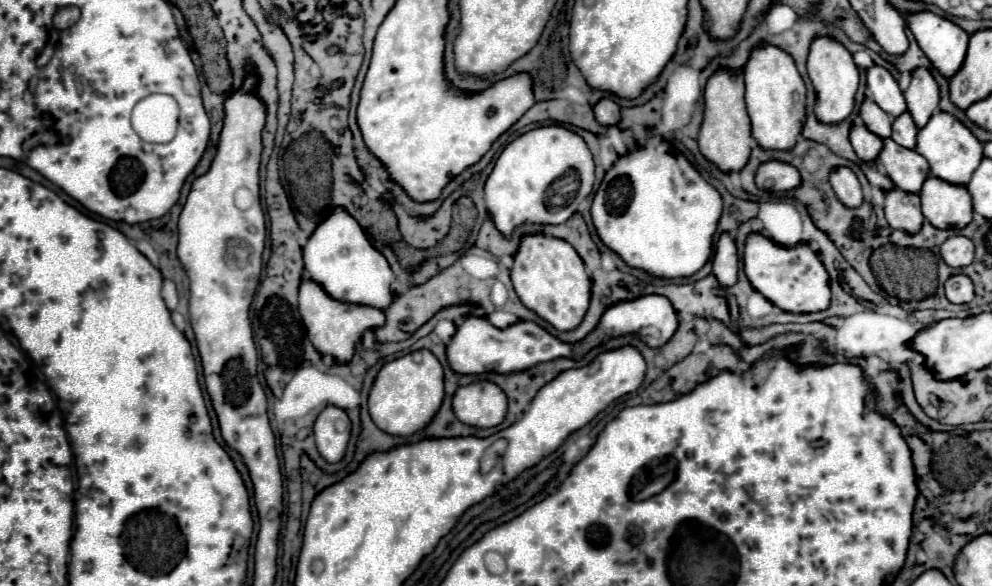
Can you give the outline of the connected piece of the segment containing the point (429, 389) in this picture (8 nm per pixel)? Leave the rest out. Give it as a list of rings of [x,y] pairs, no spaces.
[[[416,350],[402,358],[386,362],[376,374],[374,386],[368,396],[368,410],[374,424],[380,430],[398,436],[410,436],[422,430],[442,404],[444,398],[442,380],[444,380],[442,366],[430,350]]]

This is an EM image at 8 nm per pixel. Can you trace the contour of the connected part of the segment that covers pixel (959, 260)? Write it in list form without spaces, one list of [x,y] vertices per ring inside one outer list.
[[[954,234],[940,246],[940,256],[952,268],[968,266],[974,260],[974,244],[970,238],[962,234]]]

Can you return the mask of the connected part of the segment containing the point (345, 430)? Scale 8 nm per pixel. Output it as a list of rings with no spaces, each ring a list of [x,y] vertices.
[[[326,406],[314,422],[314,438],[320,454],[328,462],[338,462],[350,438],[350,418],[346,412],[338,406]]]

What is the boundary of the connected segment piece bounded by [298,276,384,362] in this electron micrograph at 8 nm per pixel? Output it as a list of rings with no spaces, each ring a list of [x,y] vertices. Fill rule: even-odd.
[[[310,276],[302,278],[300,284],[300,314],[302,322],[306,326],[310,342],[316,346],[320,354],[330,354],[336,362],[348,362],[354,354],[354,344],[360,340],[364,330],[378,328],[384,324],[384,312],[372,306],[362,304],[348,304],[342,300],[334,300],[318,282],[314,282]]]

